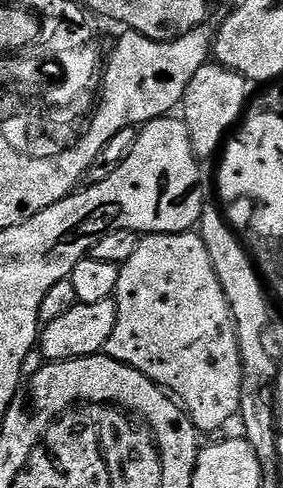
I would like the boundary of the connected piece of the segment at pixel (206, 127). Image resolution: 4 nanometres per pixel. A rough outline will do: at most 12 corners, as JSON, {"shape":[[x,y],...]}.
{"shape":[[206,63],[187,83],[194,157],[222,148],[251,100],[243,75]]}

